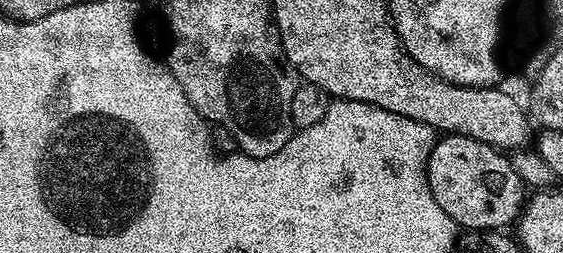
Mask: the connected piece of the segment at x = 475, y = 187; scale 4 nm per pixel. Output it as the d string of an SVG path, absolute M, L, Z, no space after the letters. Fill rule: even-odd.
M445 134L437 138L428 157L428 184L434 201L457 225L469 231L508 229L520 218L526 202L526 186L503 151L474 141L474 137Z

